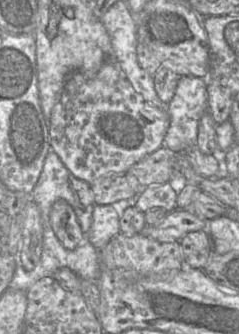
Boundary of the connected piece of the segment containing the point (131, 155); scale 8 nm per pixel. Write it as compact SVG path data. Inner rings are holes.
M113 56L96 73L71 74L66 79L48 120L51 148L75 177L90 184L107 175L125 174L134 164L155 152L163 145L169 125L166 105L155 107L136 92Z

